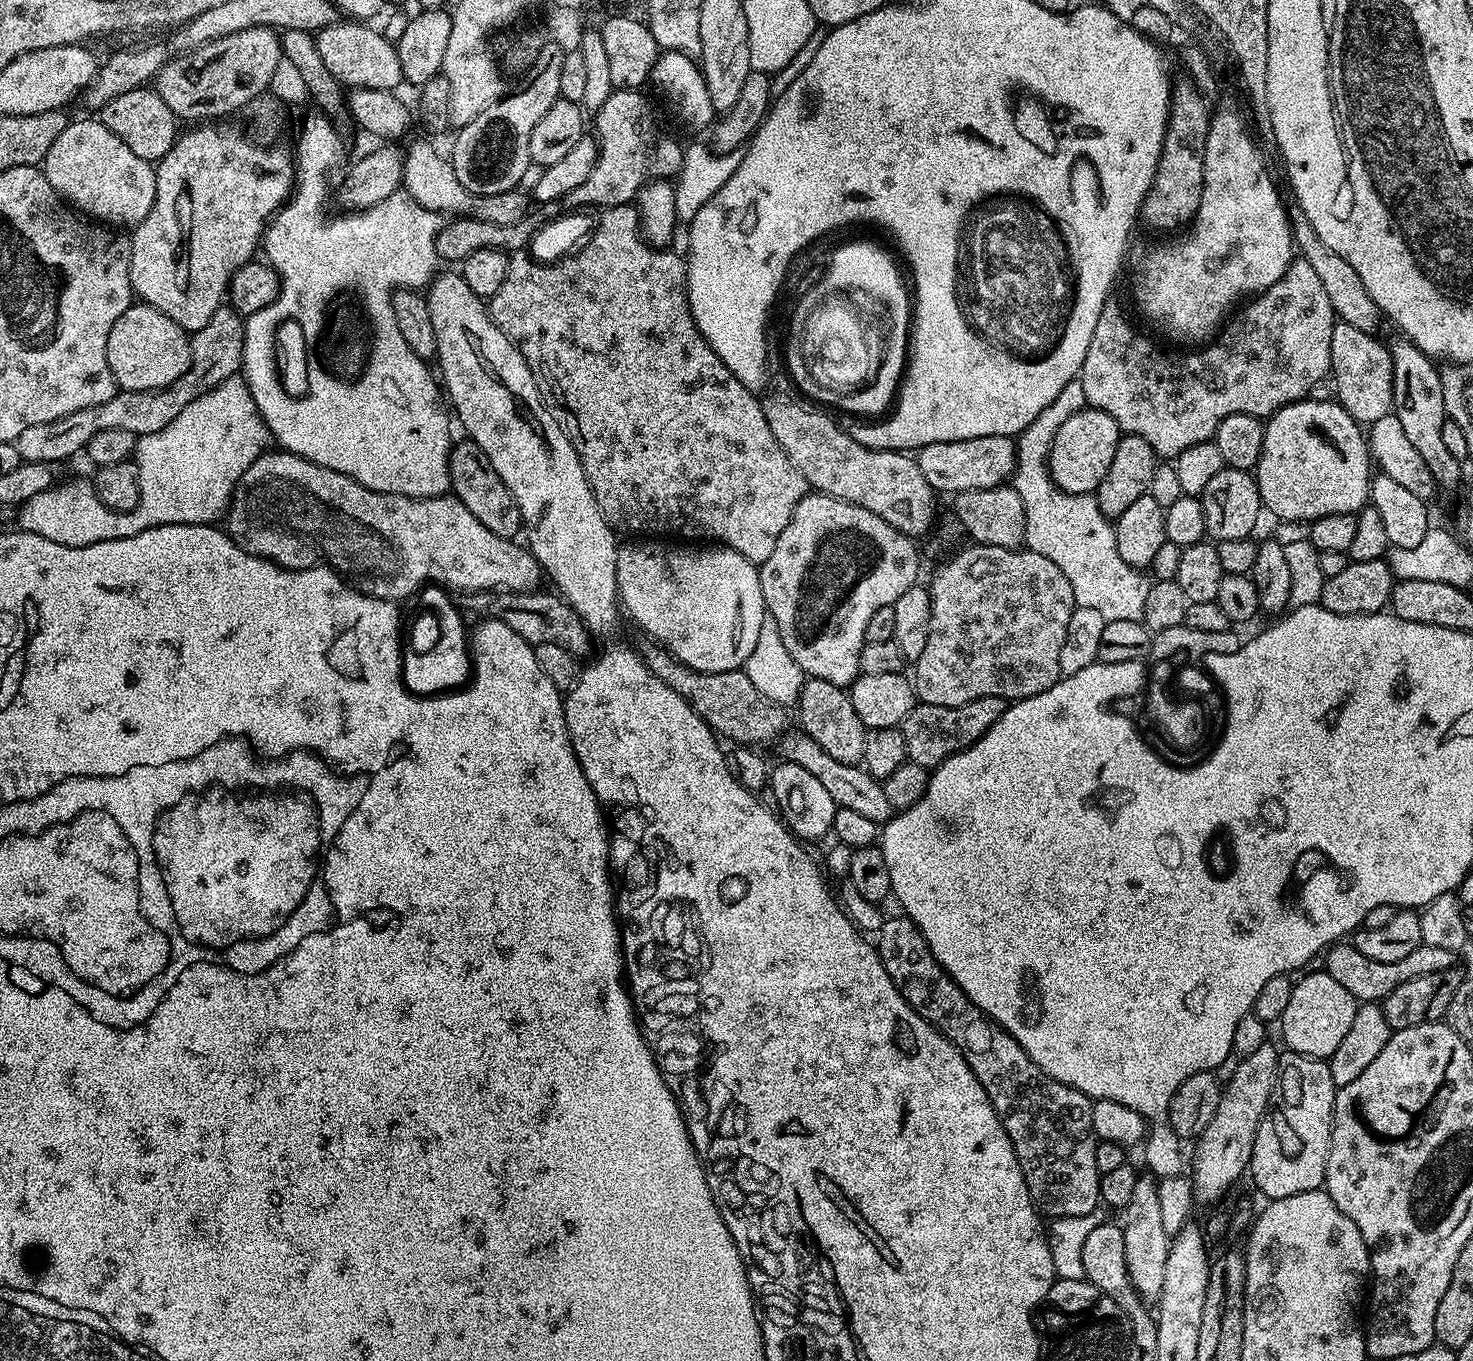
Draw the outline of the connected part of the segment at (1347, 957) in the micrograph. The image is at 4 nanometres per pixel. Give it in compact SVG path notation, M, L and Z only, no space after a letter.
M1337 942L1327 949L1323 960L1323 967L1330 974L1330 978L1335 978L1344 989L1350 990L1350 994L1358 1002L1382 1002L1394 990L1398 990L1402 982L1410 982L1410 978L1453 967L1454 953L1442 950L1438 946L1421 944L1418 950L1410 950L1410 954L1406 954L1406 958L1402 958L1396 964L1387 964L1374 962L1374 958L1366 958L1366 954L1362 954L1350 942Z

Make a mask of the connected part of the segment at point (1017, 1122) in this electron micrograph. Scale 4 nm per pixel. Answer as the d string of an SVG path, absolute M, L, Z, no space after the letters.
M897 914L896 917L885 919L878 933L878 951L882 966L886 966L886 974L894 982L896 989L906 998L913 1008L926 1022L939 1028L949 1040L955 1042L964 1053L966 1062L976 1073L976 1080L982 1082L1010 1142L1014 1146L1014 1154L1020 1163L1024 1181L1033 1204L1045 1217L1082 1216L1088 1215L1098 1208L1100 1199L1100 1171L1096 1169L1094 1154L1097 1139L1092 1135L1092 1105L1093 1101L1078 1090L1058 1082L1046 1075L1038 1065L1031 1060L1018 1046L1018 1042L1005 1028L984 1015L984 1011L968 995L961 990L958 982L950 978L950 974L934 958L926 938L918 930L918 926L907 916Z

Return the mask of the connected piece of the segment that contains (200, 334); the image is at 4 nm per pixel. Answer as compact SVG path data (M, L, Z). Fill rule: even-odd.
M221 306L212 316L212 321L206 326L202 326L202 330L198 330L191 337L192 361L186 374L182 374L182 378L178 378L170 386L159 388L153 392L120 390L117 391L114 398L110 398L110 402L102 402L98 406L86 406L86 410L66 414L54 422L38 422L38 426L30 426L27 430L22 430L22 434L18 434L18 438L14 441L21 461L29 460L30 462L46 462L47 464L50 462L68 462L71 456L76 456L79 452L81 455L87 449L90 438L94 438L94 434L98 434L98 430L130 430L139 438L146 434L154 434L154 430L162 430L162 426L170 426L170 422L174 422L174 418L178 418L178 414L182 414L182 410L186 410L186 406L190 406L190 402L194 402L194 398L214 390L219 384L224 384L231 376L235 376L241 371L244 363L245 323L245 317L241 316L235 308Z

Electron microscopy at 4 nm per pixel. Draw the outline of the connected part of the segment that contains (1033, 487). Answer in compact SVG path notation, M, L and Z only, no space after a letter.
M1078 378L1066 382L1066 386L1062 386L1062 394L1058 394L1058 398L1054 398L1054 402L1050 402L1050 406L1046 406L1046 410L1042 410L1038 418L1034 418L1034 422L1030 422L1030 426L1016 440L1016 469L1012 471L1010 487L1018 494L1018 498L1022 498L1022 506L1026 510L1024 544L1027 551L1042 554L1042 558L1050 558L1050 562L1054 562L1054 566L1058 566L1058 570L1066 574L1079 607L1098 610L1105 622L1143 621L1149 577L1141 569L1131 568L1129 564L1122 562L1113 521L1107 520L1102 510L1098 510L1095 495L1063 492L1052 483L1052 476L1048 473L1048 452L1052 448L1054 434L1058 434L1058 426L1062 426L1062 422L1066 422L1070 414L1081 412L1085 406L1086 390L1082 390L1082 382Z

